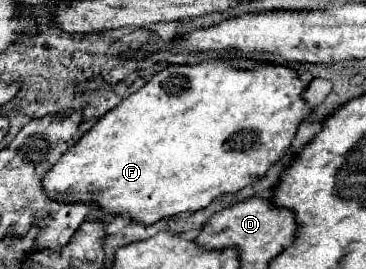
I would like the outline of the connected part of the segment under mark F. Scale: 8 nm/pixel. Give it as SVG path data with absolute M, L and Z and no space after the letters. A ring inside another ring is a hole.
M210 59L200 65L170 65L156 73L144 87L140 87L136 93L132 93L128 99L122 99L114 109L110 109L100 121L94 123L94 127L82 135L82 139L68 149L66 155L62 155L52 169L46 173L42 179L42 189L52 201L58 203L94 203L98 205L104 213L114 213L114 215L130 215L132 221L142 223L142 225L152 225L160 219L174 217L178 213L194 213L210 205L214 199L218 199L222 193L236 193L242 187L258 181L266 173L270 165L274 165L284 151L290 147L290 141L296 135L296 129L304 117L312 113L312 109L302 101L302 93L306 89L306 83L298 79L296 69L286 67L286 65L268 65L268 63L258 63L254 71L238 71L230 67L230 61L226 59Z

